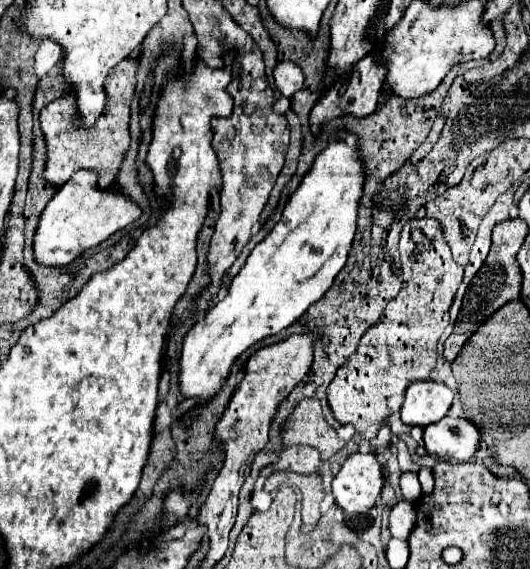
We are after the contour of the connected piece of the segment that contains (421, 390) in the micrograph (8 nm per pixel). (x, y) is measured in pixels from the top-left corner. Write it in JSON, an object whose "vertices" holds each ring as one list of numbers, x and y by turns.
{"vertices":[[414,382,406,390,406,400,402,404,402,422,422,428,434,424,448,414,452,400,454,392,442,382]]}

